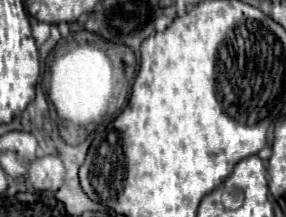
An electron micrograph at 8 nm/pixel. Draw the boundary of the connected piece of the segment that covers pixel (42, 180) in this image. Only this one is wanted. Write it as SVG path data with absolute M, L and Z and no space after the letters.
M58 156L36 158L28 168L28 180L34 190L56 192L64 182L64 164Z

